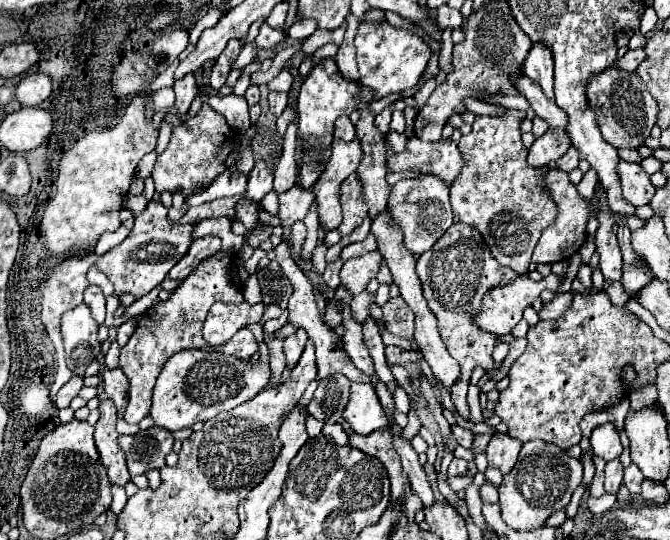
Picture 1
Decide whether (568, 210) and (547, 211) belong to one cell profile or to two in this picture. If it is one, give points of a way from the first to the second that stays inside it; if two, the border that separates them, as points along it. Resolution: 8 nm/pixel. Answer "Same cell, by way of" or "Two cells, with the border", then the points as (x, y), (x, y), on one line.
Two cells, with the border (532, 261), (532, 255), (537, 242), (540, 240), (542, 233), (555, 222), (558, 214), (557, 203), (549, 194), (545, 182), (546, 173), (550, 169)

